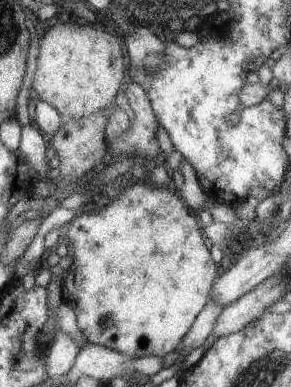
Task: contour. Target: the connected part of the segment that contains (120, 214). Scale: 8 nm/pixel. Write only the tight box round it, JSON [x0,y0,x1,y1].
[62,175,218,358]

